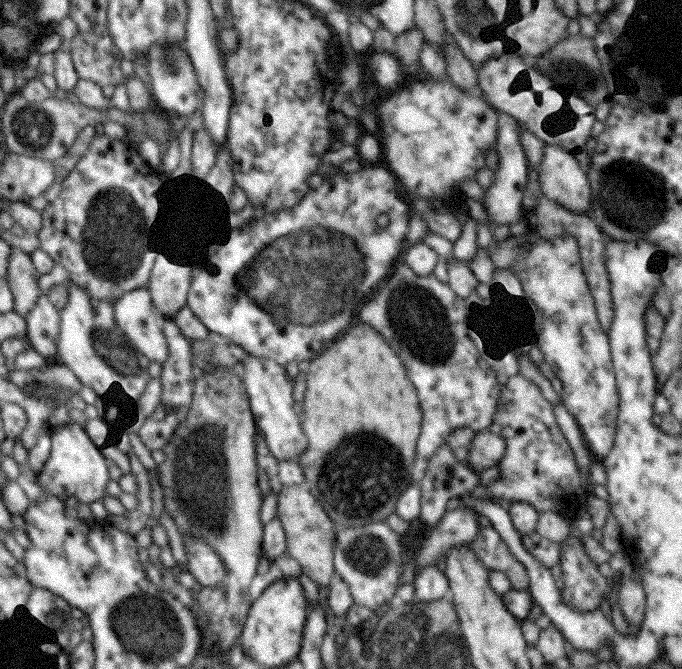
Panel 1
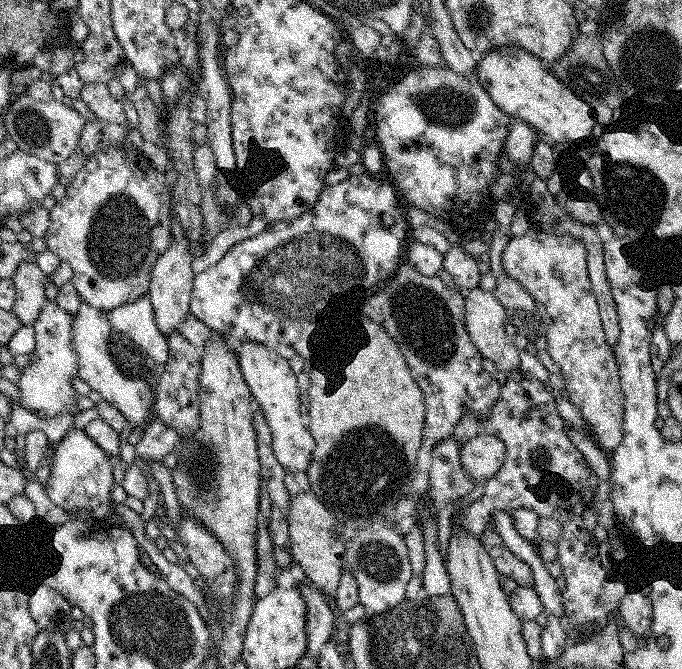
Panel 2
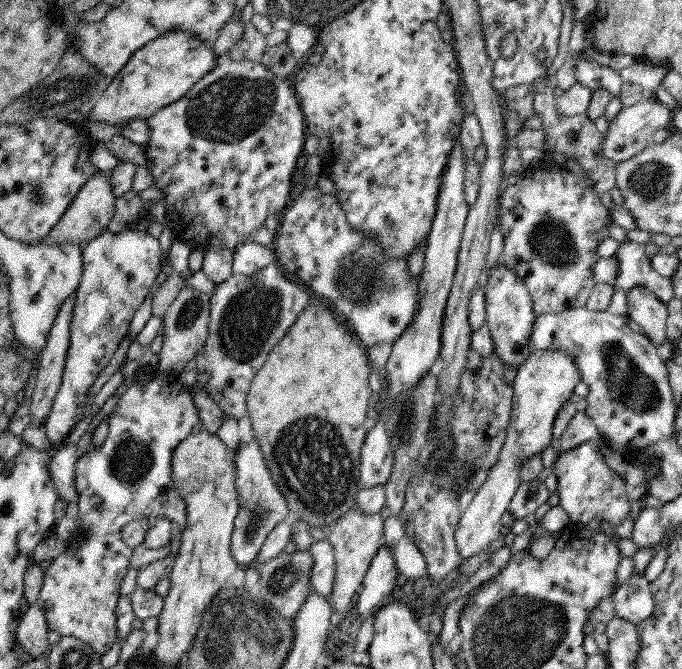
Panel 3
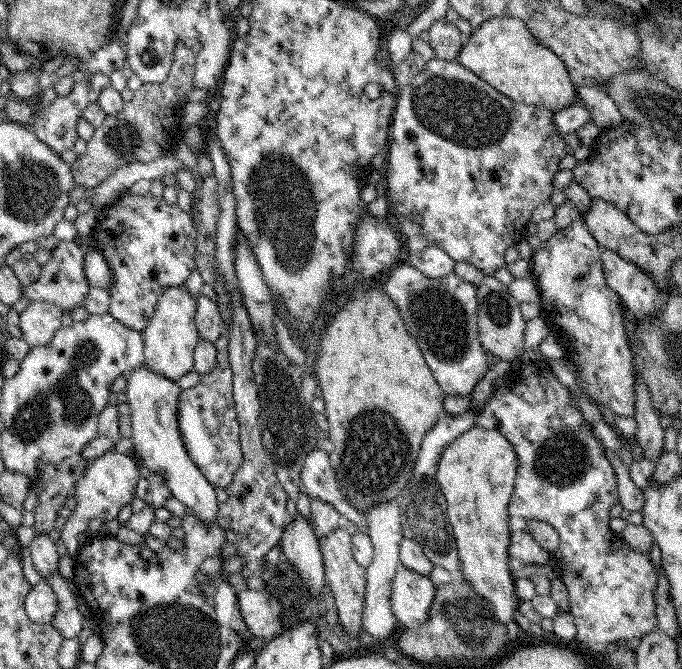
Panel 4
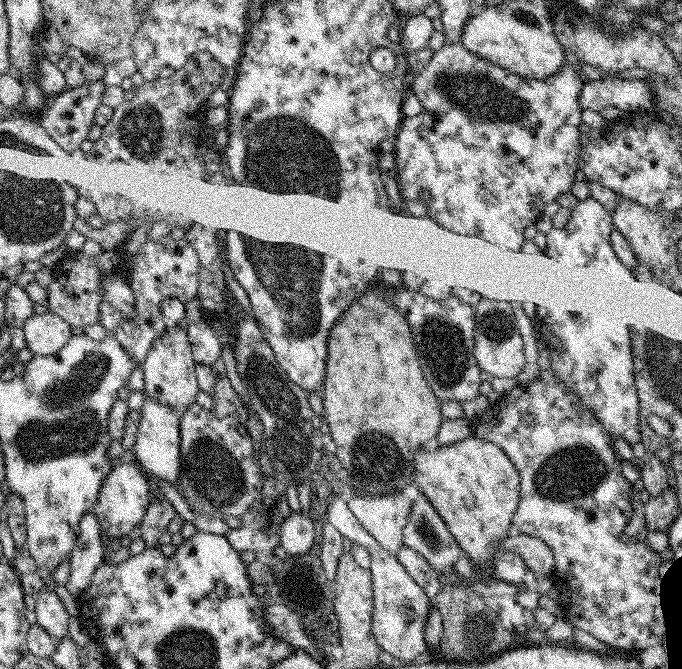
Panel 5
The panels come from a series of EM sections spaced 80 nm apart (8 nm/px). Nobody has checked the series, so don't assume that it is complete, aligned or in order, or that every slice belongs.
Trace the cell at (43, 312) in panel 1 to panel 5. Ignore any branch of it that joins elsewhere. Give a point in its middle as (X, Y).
(53, 423)

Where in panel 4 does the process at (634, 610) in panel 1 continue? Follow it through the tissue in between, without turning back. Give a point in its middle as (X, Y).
(657, 659)

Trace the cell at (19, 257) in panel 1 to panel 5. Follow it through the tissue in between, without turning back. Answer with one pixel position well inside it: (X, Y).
(46, 334)

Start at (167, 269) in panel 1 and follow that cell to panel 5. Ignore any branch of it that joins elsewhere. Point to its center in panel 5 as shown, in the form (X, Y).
(171, 379)

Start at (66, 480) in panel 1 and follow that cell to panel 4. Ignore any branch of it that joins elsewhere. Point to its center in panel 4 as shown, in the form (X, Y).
(110, 482)

